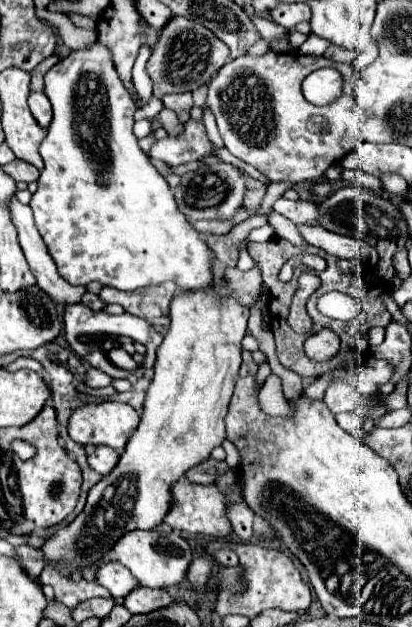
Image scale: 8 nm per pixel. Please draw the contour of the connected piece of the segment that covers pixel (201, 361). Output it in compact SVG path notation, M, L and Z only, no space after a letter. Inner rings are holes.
M217 278L217 284L207 292L175 296L169 314L171 324L157 350L155 376L145 396L145 412L119 464L91 488L83 512L41 546L45 564L59 560L65 576L101 560L123 534L157 528L171 510L173 484L195 464L209 460L211 450L227 438L225 416L241 366L241 340L247 332L249 310L235 298L219 296L217 286L221 282Z

